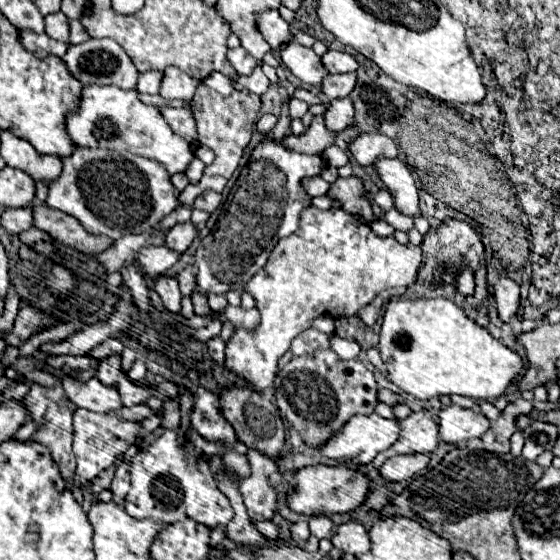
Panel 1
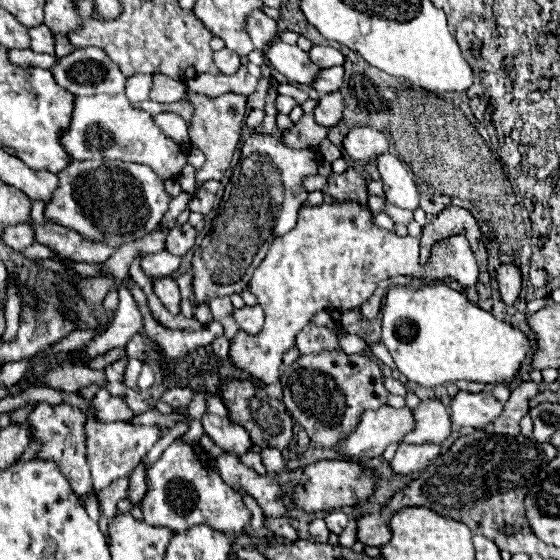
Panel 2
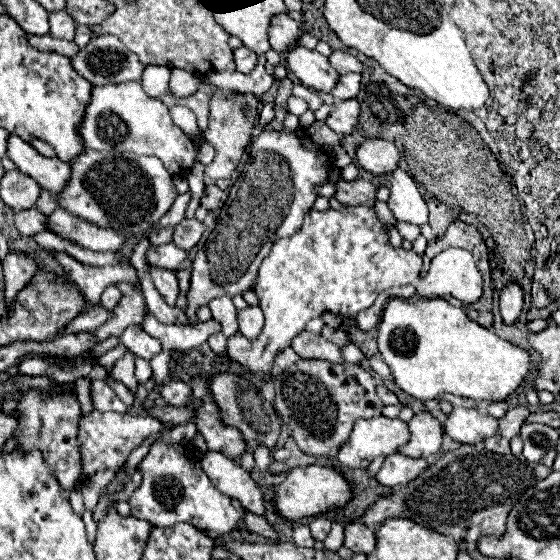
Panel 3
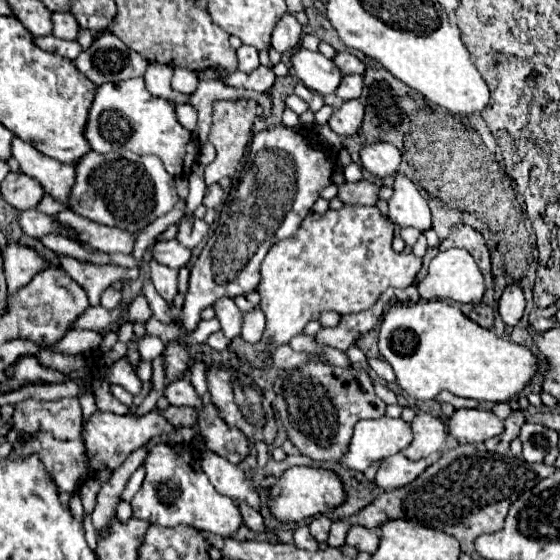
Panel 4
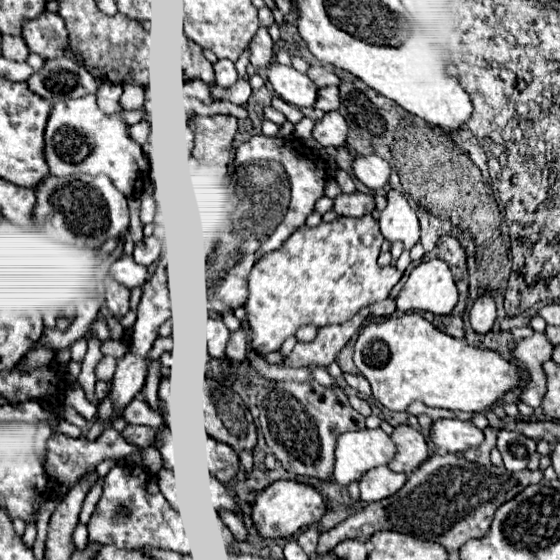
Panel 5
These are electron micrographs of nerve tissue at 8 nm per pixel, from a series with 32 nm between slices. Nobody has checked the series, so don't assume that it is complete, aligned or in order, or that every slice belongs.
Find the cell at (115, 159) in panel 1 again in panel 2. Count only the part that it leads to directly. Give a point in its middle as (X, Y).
(113, 201)

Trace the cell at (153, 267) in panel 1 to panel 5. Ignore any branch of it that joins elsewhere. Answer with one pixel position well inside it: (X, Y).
(125, 271)

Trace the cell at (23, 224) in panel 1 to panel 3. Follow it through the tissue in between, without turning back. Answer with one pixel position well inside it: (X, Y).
(30, 222)

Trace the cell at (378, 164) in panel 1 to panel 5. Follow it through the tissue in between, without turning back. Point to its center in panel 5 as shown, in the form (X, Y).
(399, 221)

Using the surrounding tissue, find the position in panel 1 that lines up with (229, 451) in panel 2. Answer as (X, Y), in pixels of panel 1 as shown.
(218, 449)

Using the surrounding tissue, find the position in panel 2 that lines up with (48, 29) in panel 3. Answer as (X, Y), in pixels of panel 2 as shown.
(31, 43)

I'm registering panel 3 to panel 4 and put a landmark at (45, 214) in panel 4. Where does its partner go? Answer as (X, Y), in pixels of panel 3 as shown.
(45, 214)

